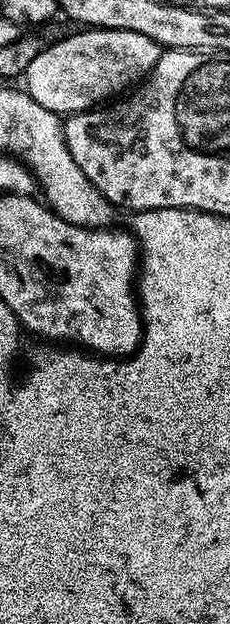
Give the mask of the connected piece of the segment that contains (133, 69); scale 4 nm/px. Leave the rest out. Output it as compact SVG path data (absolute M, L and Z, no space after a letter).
M87 27L85 30L78 31L82 32L66 36L63 40L56 41L55 44L48 45L47 43L41 52L36 54L36 58L33 58L31 65L24 73L26 93L40 106L44 106L45 110L57 114L87 112L99 102L109 101L115 94L125 93L131 86L145 80L163 54L163 49L156 42L152 42L152 38L144 38L144 34L136 34L132 30Z

